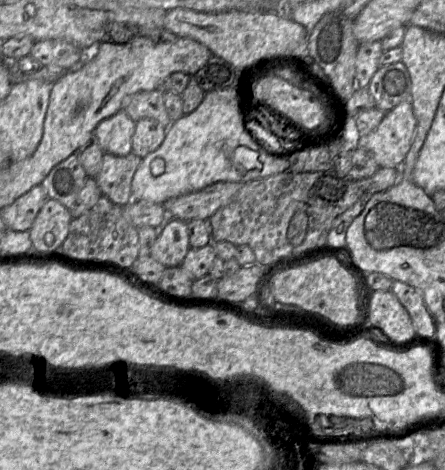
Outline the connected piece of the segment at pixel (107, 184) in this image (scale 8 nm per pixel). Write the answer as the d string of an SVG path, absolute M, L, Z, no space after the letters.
M104 153L101 170L95 177L102 195L120 207L129 204L133 200L131 182L141 161L132 153L123 157Z

